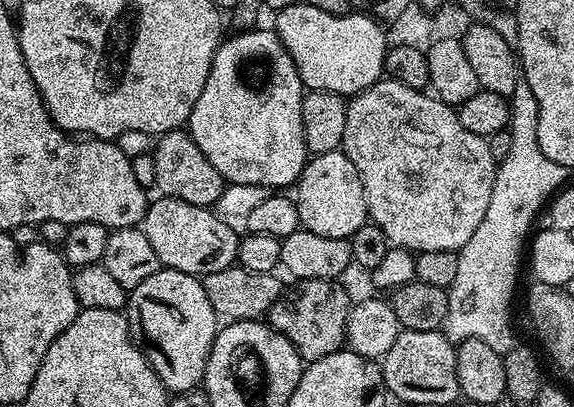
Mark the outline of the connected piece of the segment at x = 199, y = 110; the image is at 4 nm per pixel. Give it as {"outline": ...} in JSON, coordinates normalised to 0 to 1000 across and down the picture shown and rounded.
{"outline":[[[451,66],[411,76],[411,88],[397,86],[383,106],[375,140],[368,145],[364,192],[357,192],[357,221],[350,221],[350,241],[343,241],[343,260],[336,260],[324,312],[336,349],[350,359],[350,378],[364,388],[371,418],[378,418],[378,428],[385,428],[395,452],[500,467],[519,445],[538,391],[524,300],[531,219],[514,155],[486,101],[486,86],[476,74],[465,71],[463,79]]]}

